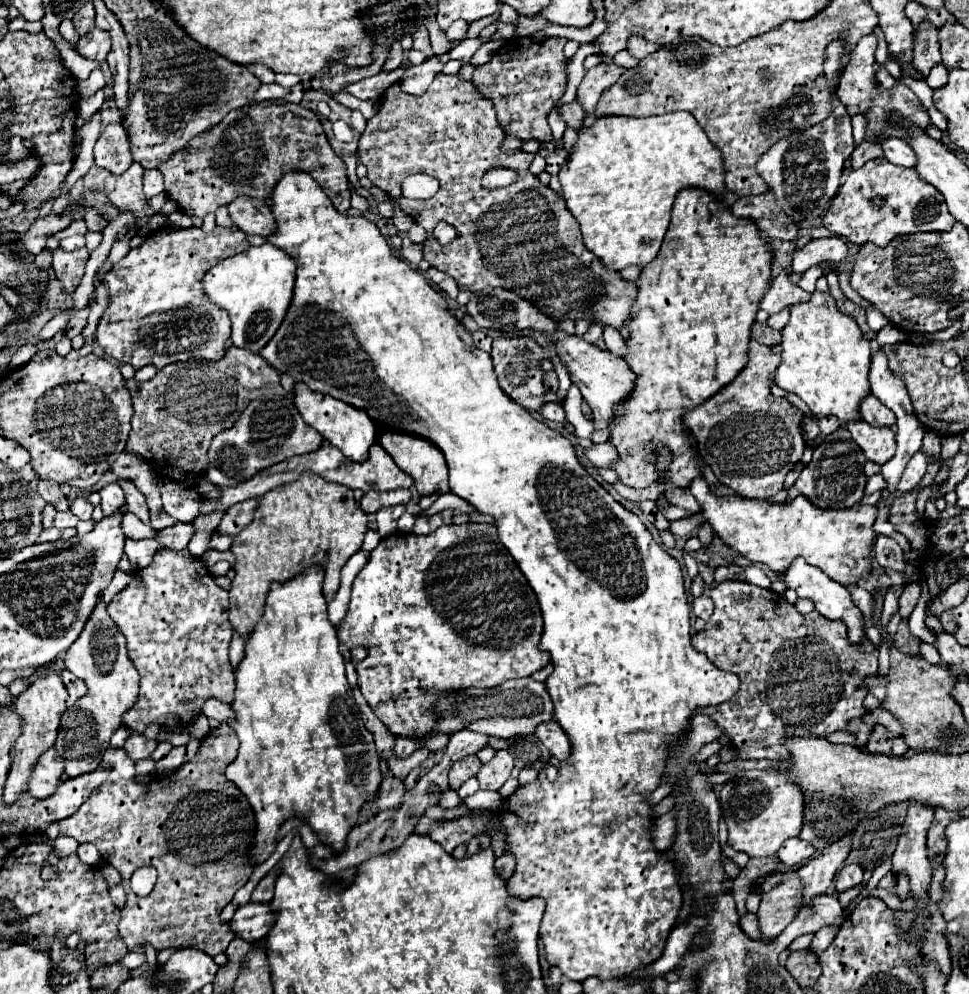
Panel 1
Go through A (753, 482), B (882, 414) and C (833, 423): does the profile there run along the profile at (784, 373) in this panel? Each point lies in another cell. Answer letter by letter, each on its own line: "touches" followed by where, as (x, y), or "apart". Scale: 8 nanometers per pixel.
A: touches (775, 368)
B: touches (859, 404)
C: touches (831, 415)

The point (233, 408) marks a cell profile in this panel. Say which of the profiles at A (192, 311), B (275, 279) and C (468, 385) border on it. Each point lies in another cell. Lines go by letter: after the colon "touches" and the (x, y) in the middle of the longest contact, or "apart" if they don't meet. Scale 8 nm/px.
A: touches (193, 357)
B: touches (245, 348)
C: touches (269, 363)

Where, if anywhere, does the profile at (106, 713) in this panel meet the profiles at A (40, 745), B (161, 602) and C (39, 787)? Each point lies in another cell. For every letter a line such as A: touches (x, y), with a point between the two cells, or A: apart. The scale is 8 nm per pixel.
A: touches (59, 726)
B: touches (129, 659)
C: touches (60, 756)

